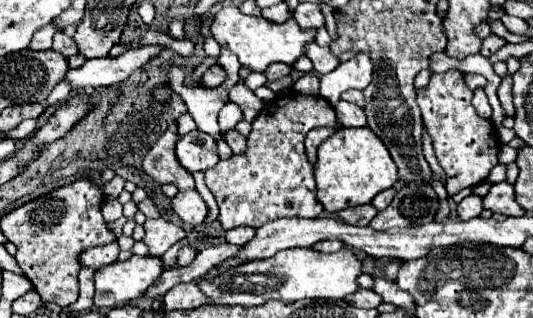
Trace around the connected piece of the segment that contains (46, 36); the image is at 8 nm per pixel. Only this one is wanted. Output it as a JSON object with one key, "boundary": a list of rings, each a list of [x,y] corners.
{"boundary":[[[54,23],[44,25],[40,31],[36,31],[36,35],[34,35],[32,43],[30,43],[30,49],[34,49],[34,51],[50,49],[50,47],[52,47],[52,37],[54,37],[54,33],[56,33],[56,31],[62,31],[62,29],[60,29],[60,27],[56,27]]]}

